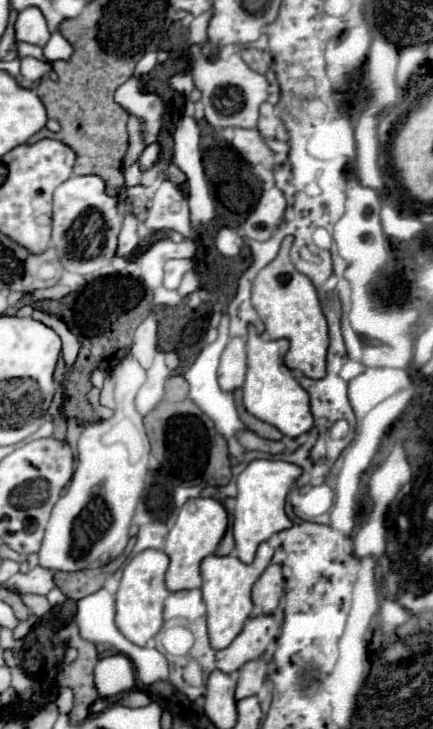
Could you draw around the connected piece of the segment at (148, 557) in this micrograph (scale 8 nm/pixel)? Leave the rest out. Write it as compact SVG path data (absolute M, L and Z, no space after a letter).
M143 550L141 554L133 556L125 568L123 578L117 590L117 612L115 612L115 624L127 640L133 644L145 646L149 638L153 638L161 624L163 624L163 602L169 596L169 590L165 588L165 570L169 566L169 556L161 550Z

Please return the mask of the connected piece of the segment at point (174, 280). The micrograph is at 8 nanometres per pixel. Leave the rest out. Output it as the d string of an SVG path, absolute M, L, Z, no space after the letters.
M169 260L165 264L165 280L163 280L163 286L169 288L169 290L177 290L183 274L187 270L191 270L191 268L193 268L193 262L191 260Z

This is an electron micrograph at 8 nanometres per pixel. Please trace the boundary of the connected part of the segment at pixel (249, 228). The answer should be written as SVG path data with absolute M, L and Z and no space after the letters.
M269 188L263 192L257 208L245 222L245 236L251 240L267 240L283 218L285 196L279 188Z

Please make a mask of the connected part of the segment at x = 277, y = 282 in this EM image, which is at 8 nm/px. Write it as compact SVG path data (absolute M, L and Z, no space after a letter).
M285 238L277 258L267 264L253 282L251 302L261 316L265 330L271 340L285 338L289 340L289 350L285 356L285 364L291 370L301 370L307 378L323 378L325 376L325 354L329 346L327 338L327 322L319 306L319 298L311 280L295 270L289 260L291 238Z

